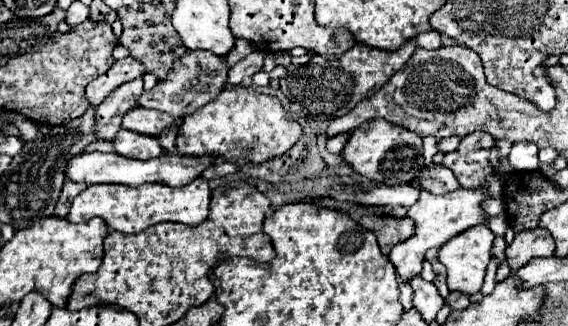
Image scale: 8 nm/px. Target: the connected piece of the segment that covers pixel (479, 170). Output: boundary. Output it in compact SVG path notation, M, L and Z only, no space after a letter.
M468 134L454 152L448 152L444 156L442 166L454 172L460 186L480 186L480 182L484 182L484 174L488 174L488 154L492 146L494 138L490 134Z

